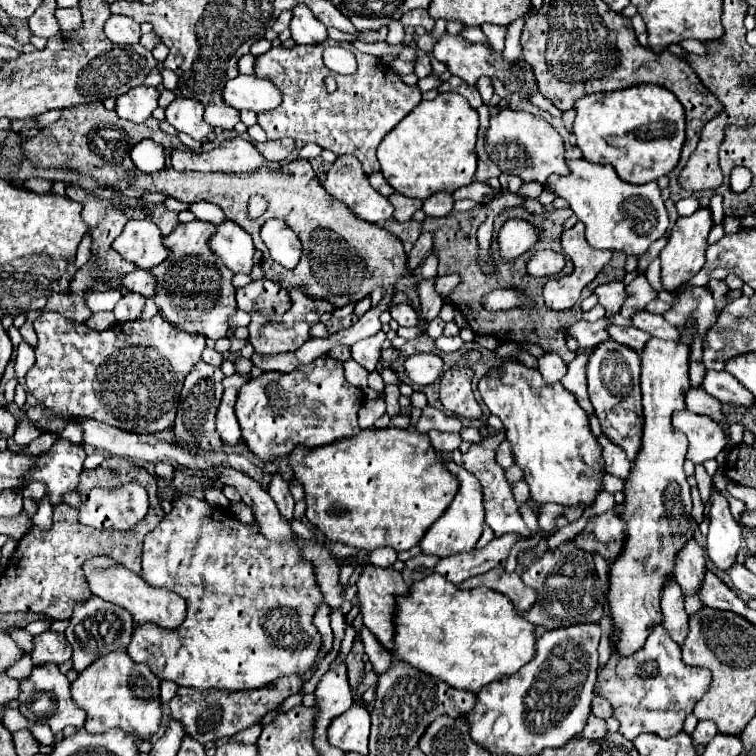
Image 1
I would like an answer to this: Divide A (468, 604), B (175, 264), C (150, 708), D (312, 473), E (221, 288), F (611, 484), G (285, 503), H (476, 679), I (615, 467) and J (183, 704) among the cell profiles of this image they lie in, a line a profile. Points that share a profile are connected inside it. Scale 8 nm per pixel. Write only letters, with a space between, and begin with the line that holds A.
A H
B E
C
D
F
G
I
J

